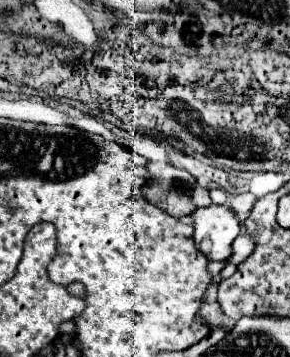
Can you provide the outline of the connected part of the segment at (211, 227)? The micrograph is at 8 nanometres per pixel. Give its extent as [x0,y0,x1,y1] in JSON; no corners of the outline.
[191,205,241,261]

